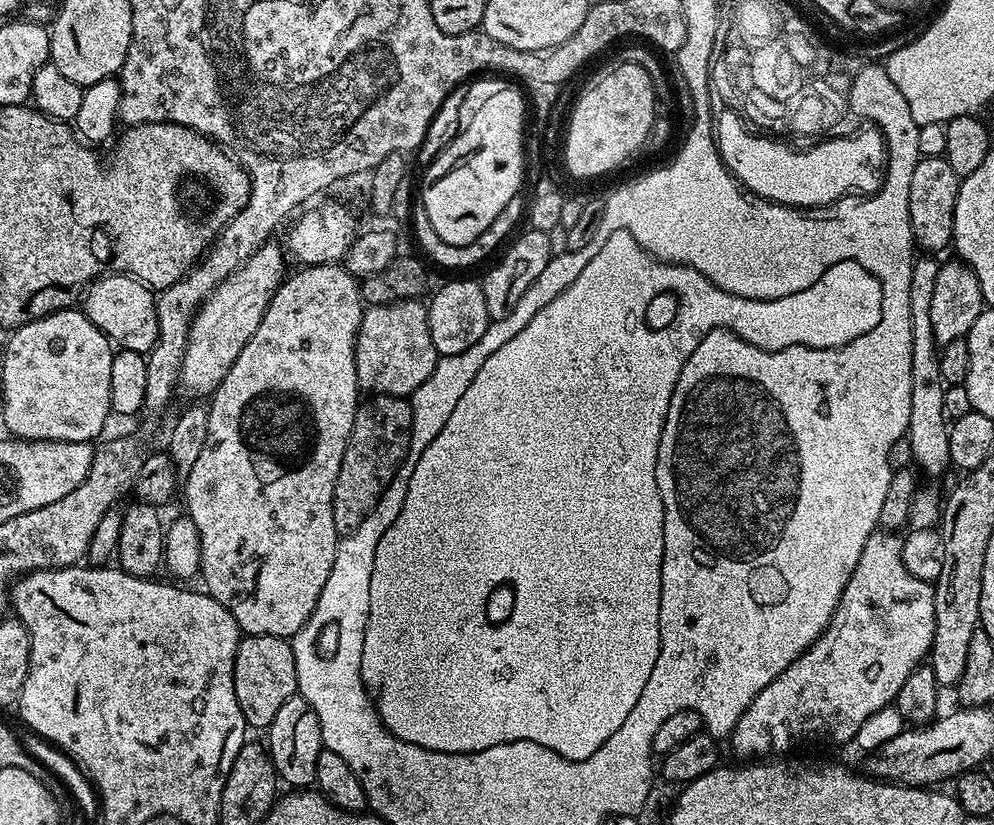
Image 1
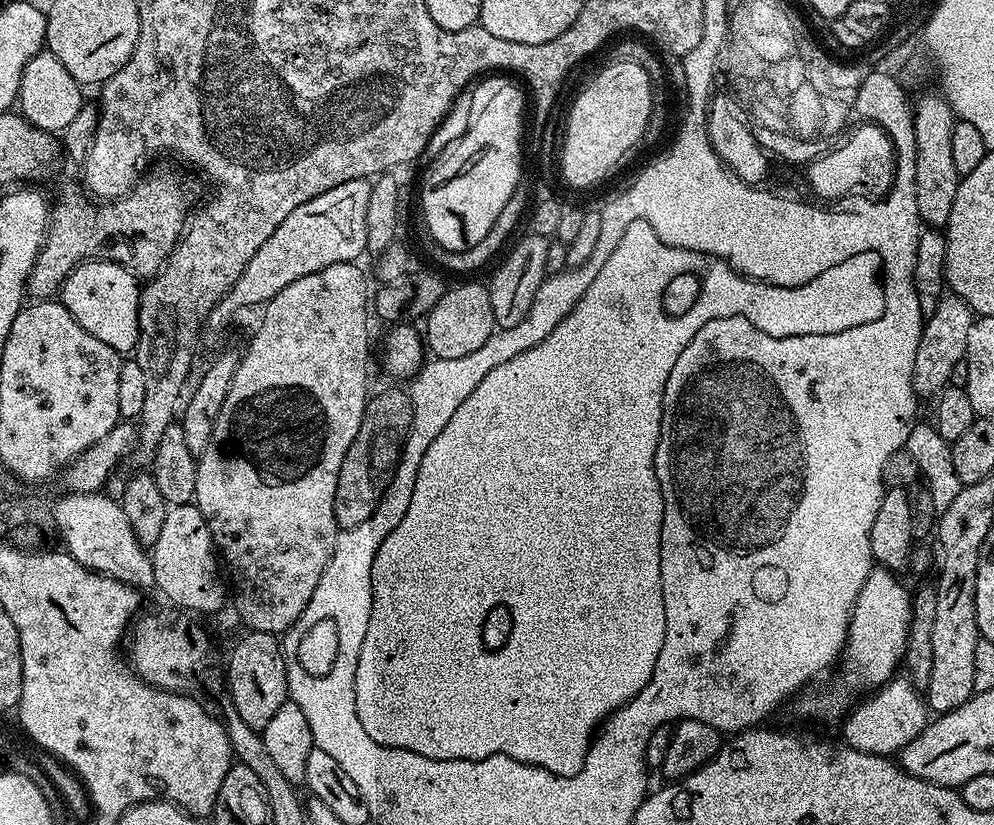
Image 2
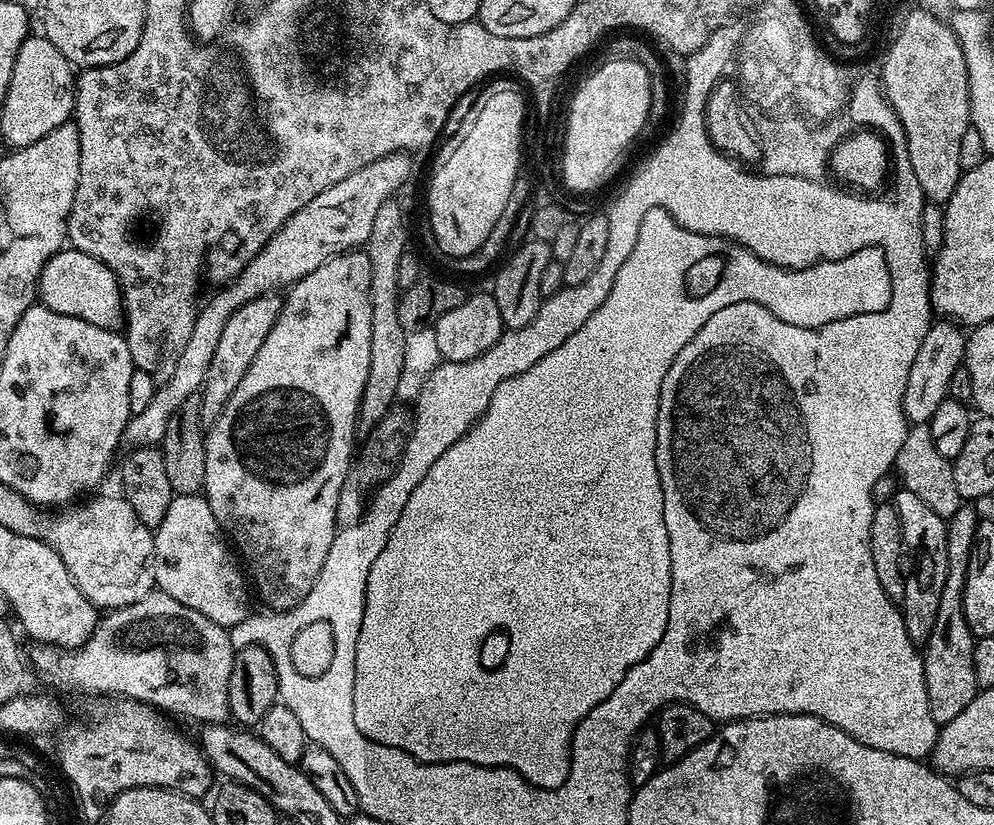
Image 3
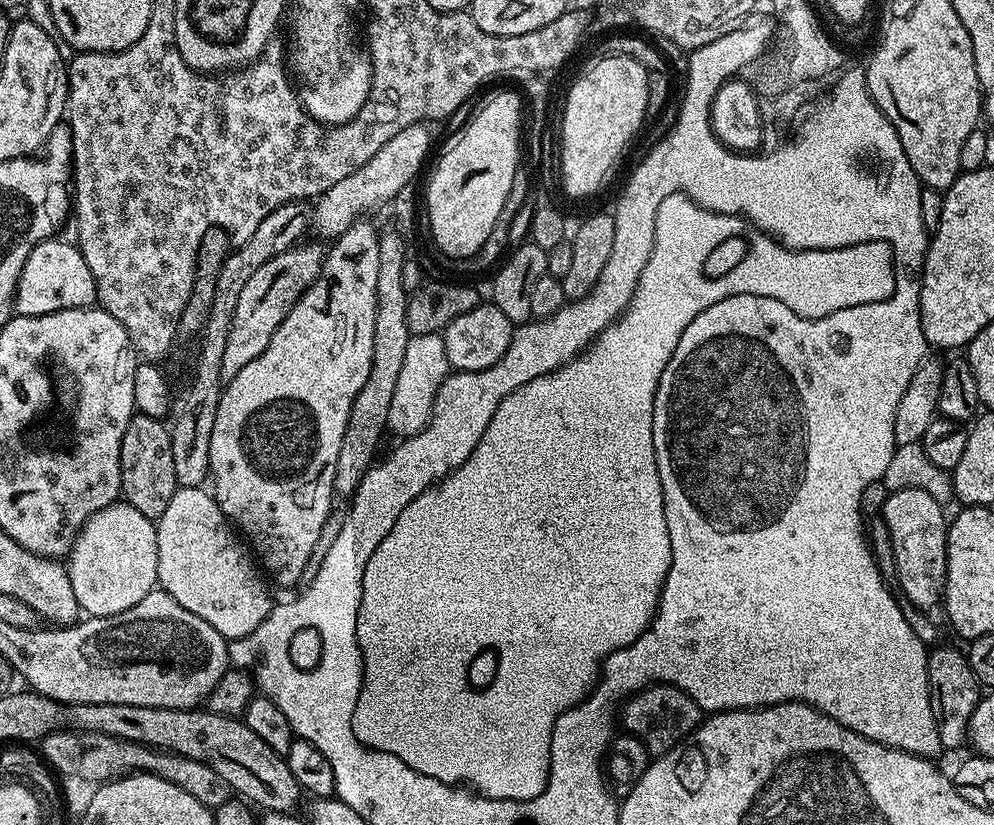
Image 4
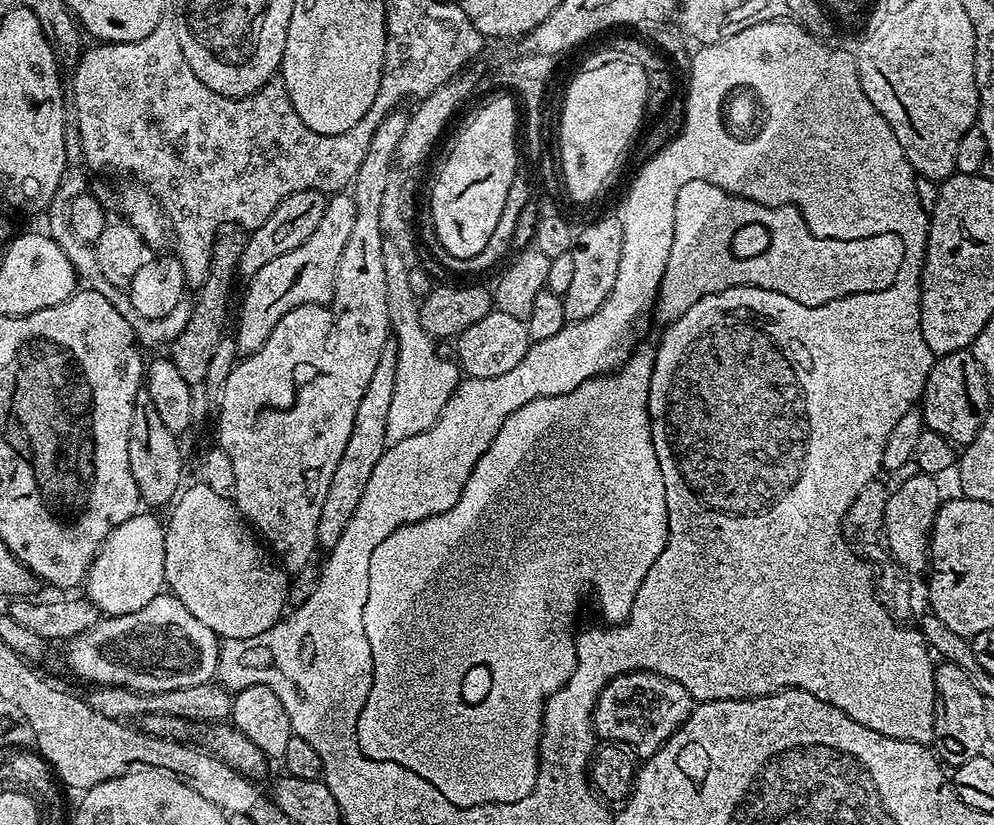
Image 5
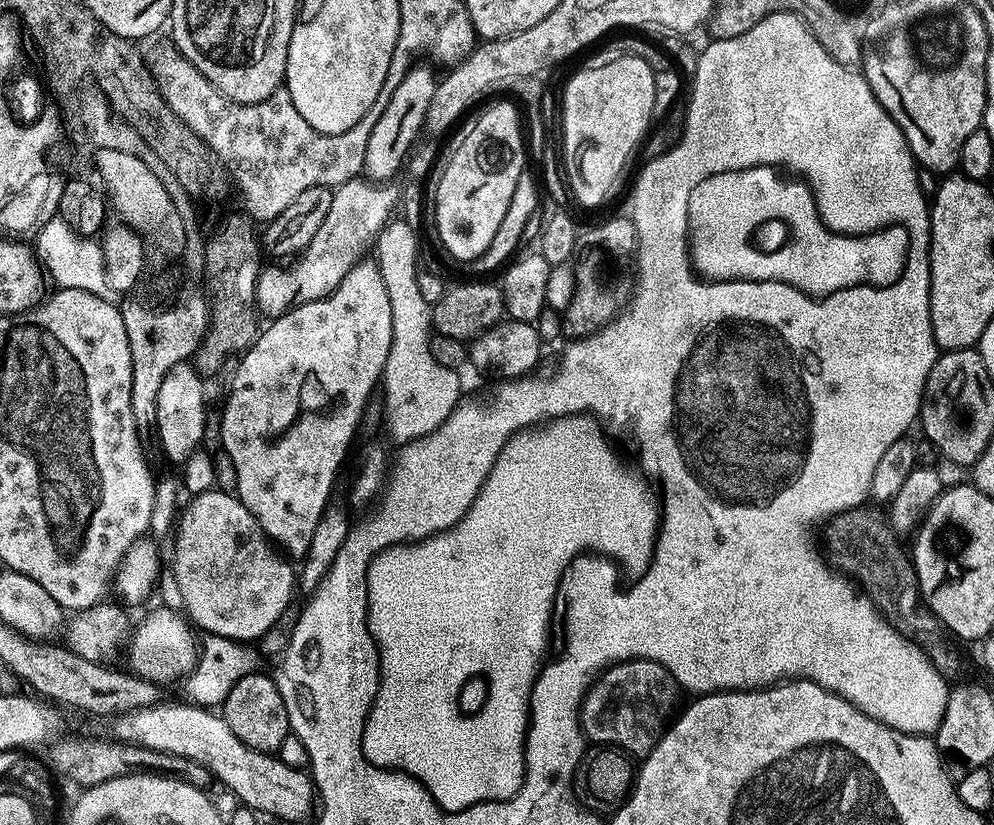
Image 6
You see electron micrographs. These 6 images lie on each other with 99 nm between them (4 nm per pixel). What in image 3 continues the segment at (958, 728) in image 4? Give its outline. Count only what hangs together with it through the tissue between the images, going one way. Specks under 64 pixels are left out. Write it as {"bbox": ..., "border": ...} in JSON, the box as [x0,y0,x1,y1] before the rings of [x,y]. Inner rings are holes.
{"bbox":[923,506,978,726],"border":[[[961,506],[951,519],[947,521],[948,537],[946,538],[946,554],[950,558],[950,566],[946,574],[946,586],[942,590],[942,602],[938,605],[938,618],[934,621],[934,630],[928,643],[923,645],[924,681],[930,714],[937,726],[943,726],[974,699],[978,691],[974,674],[974,646],[977,637],[973,636],[966,622],[964,609],[964,583],[968,573],[968,563],[972,557],[972,547],[976,541],[976,525],[978,515],[972,506]]]}

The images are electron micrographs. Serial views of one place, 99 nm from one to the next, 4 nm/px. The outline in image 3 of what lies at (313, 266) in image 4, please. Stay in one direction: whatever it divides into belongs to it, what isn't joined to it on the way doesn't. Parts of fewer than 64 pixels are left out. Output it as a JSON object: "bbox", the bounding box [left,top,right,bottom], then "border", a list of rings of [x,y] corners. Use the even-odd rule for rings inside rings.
{"bbox":[198,295,281,426],"border":[[[279,295],[260,296],[236,309],[222,327],[222,334],[218,337],[218,347],[214,350],[214,358],[210,358],[210,370],[206,370],[204,387],[198,396],[200,416],[205,425],[210,426],[220,417],[226,402],[230,402],[230,394],[234,394],[246,370],[250,370],[250,362],[254,362],[254,354],[262,350],[262,342],[266,342],[266,334],[270,334],[277,320],[281,303]]]}

